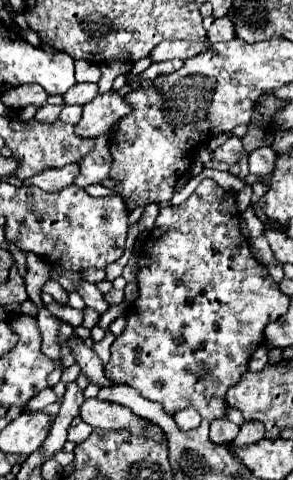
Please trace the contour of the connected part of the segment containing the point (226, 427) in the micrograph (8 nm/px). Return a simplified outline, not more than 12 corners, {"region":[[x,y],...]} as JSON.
{"region":[[227,418],[211,422],[209,438],[231,444],[239,426]]}

